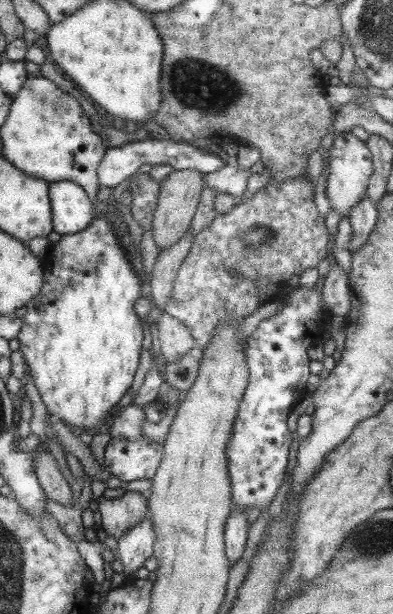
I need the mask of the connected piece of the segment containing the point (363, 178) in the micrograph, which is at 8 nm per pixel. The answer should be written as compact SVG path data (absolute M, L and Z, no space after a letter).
M346 131L336 135L328 154L329 174L325 185L325 196L331 208L335 208L343 217L348 218L356 202L366 194L369 178L373 172L371 151L366 142Z

